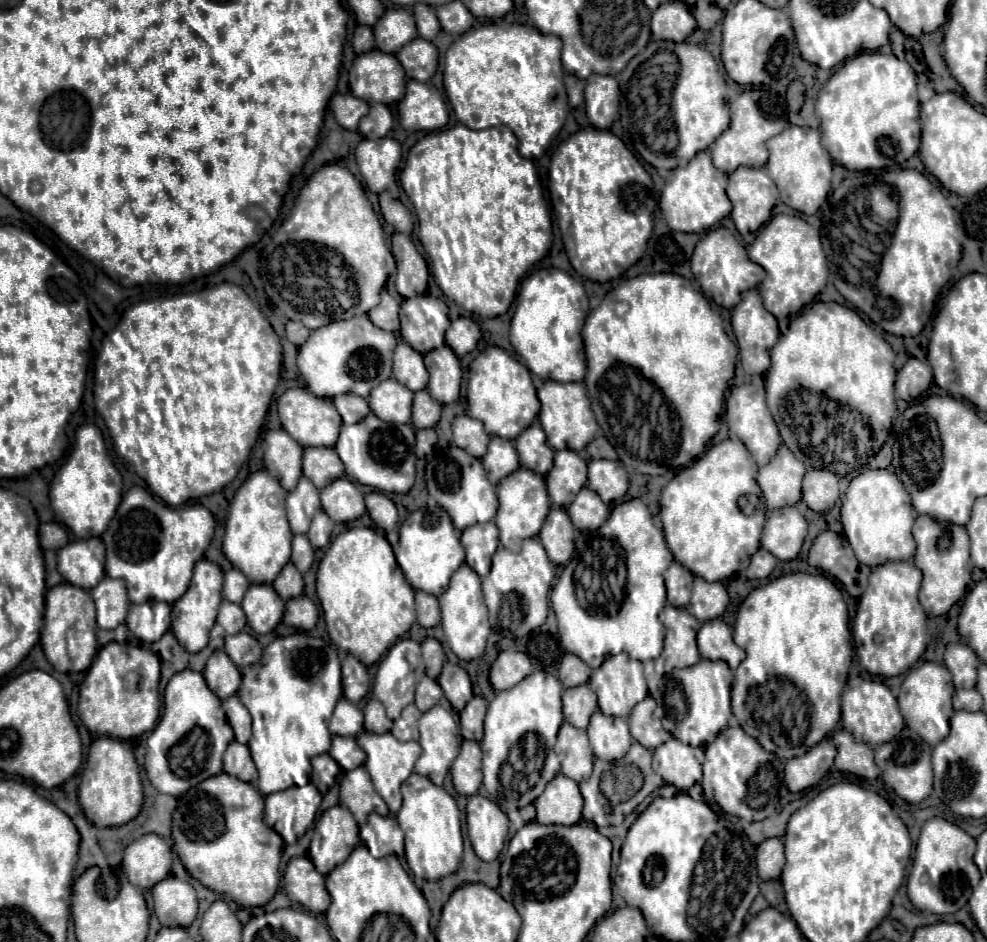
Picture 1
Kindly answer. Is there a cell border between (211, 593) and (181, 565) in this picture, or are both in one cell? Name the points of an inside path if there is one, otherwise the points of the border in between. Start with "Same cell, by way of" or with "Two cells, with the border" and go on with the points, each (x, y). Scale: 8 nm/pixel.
Two cells, with the border (172, 605), (187, 591), (192, 578), (192, 569), (204, 557)

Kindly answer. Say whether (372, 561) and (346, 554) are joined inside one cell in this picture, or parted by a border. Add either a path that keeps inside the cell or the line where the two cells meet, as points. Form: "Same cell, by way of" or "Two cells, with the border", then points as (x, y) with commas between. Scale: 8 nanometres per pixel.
Same cell, by way of (355, 565)

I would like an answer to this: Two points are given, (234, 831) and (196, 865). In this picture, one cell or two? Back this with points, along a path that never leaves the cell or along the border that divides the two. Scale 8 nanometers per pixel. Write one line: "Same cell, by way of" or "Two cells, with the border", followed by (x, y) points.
Same cell, by way of (215, 851)

